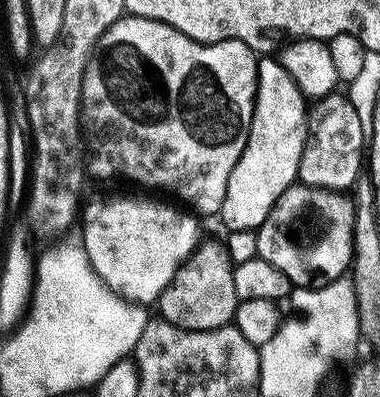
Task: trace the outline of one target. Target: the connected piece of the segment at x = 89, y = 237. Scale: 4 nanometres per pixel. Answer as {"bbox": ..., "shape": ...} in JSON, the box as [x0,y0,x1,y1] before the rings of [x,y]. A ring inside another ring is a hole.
{"bbox":[80,199,200,304],"shape":[[[102,199],[85,211],[86,208],[80,215],[80,246],[90,259],[95,273],[106,282],[106,286],[131,303],[157,304],[162,290],[172,281],[179,265],[194,252],[200,242],[197,223],[199,220],[193,214],[185,210],[177,211],[176,208],[169,207],[166,203],[157,203],[154,199]]]}

